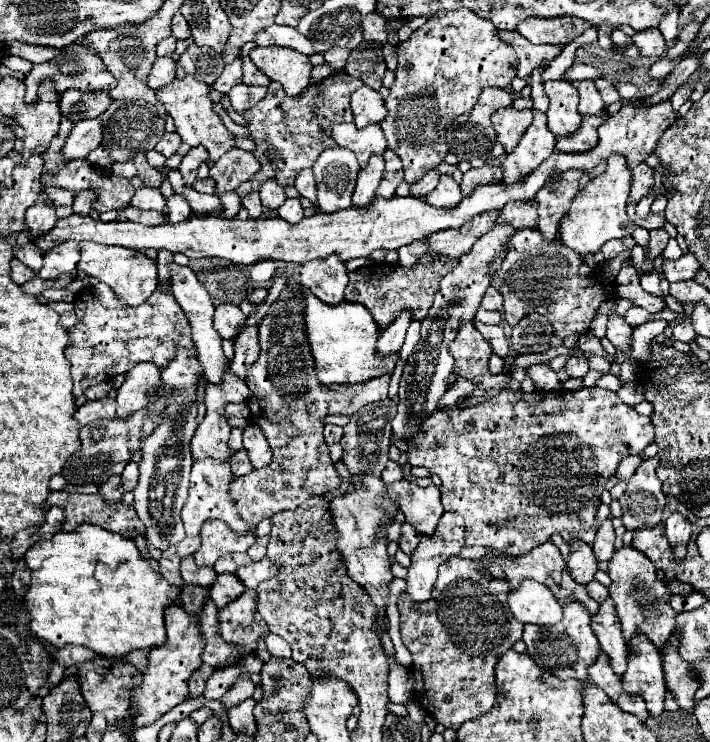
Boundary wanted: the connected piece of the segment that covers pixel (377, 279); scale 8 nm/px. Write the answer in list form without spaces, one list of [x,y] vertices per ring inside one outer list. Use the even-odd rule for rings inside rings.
[[[427,252],[417,260],[417,264],[405,268],[401,264],[387,264],[387,262],[371,262],[365,268],[349,272],[349,284],[345,288],[345,300],[365,304],[371,312],[373,320],[381,330],[385,330],[395,318],[401,308],[413,308],[413,320],[423,320],[433,304],[433,296],[437,294],[439,282],[445,274],[449,274],[457,266],[455,258]]]

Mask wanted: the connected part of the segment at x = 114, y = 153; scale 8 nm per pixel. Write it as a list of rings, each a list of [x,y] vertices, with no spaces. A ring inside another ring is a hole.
[[[119,100],[113,102],[99,116],[99,120],[105,122],[101,146],[107,148],[113,162],[133,160],[139,152],[147,152],[151,146],[155,146],[161,140],[161,136],[165,134],[165,120],[161,118],[161,114],[163,114],[161,106],[149,104],[145,100],[141,100],[141,102],[119,102]]]

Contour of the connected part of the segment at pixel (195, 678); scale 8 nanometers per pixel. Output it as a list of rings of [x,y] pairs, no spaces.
[[[201,664],[201,668],[197,668],[191,674],[191,678],[189,678],[189,698],[199,698],[203,694],[205,682],[211,674],[213,674],[213,666],[209,666],[209,664]]]

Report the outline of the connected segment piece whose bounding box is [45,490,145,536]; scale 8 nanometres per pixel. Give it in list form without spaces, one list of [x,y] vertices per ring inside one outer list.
[[[65,490],[51,492],[45,504],[59,506],[65,512],[65,522],[61,526],[63,532],[75,530],[79,524],[95,524],[105,530],[117,532],[117,534],[129,534],[129,532],[141,532],[145,534],[145,526],[141,526],[139,516],[135,514],[133,506],[125,506],[125,502],[117,504],[105,504],[103,496],[97,494],[71,494]]]

